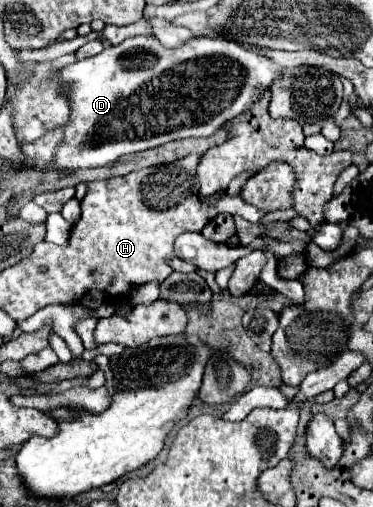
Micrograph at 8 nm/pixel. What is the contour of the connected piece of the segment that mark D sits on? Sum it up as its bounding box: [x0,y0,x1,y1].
[22,36,280,168]

